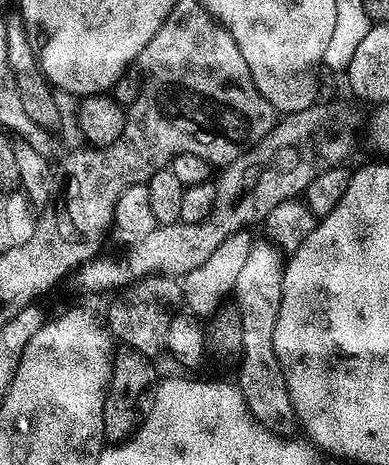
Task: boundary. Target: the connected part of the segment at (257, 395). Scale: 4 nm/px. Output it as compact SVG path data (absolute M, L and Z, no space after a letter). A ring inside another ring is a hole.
M254 242L249 248L247 259L243 261L243 266L239 268L239 275L235 277L235 285L231 292L232 302L235 304L241 324L243 325L243 353L236 368L237 379L235 385L243 393L247 401L249 411L261 423L272 428L280 428L280 423L285 423L288 419L294 418L293 406L289 400L289 390L285 385L285 378L279 365L279 357L275 353L273 344L273 333L275 331L275 321L278 317L279 301L281 300L281 282L283 281L283 255L272 242Z

